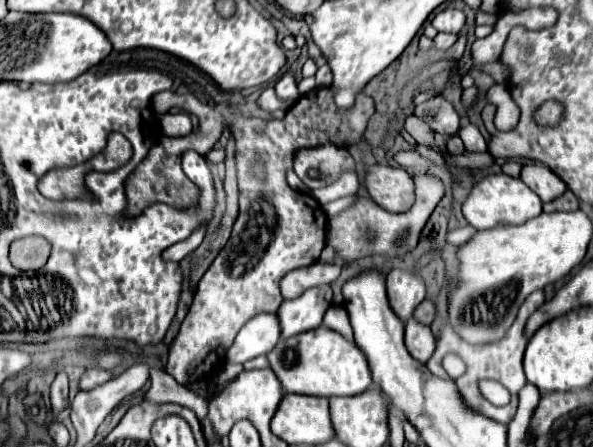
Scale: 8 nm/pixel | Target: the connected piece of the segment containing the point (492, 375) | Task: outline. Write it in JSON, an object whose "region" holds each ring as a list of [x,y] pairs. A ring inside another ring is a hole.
{"region":[[[541,290],[535,292],[535,294],[531,294],[531,296],[527,298],[527,302],[523,302],[523,306],[519,308],[519,314],[517,314],[513,326],[507,330],[505,338],[501,338],[499,342],[487,344],[487,346],[473,346],[473,344],[469,344],[469,342],[463,342],[463,340],[451,330],[451,326],[447,324],[447,326],[443,328],[443,332],[441,332],[441,338],[437,340],[437,350],[435,350],[435,354],[429,358],[427,368],[429,368],[435,376],[439,376],[439,378],[449,378],[447,372],[443,370],[443,366],[441,366],[441,360],[443,360],[443,356],[449,354],[449,352],[459,354],[459,356],[465,360],[465,364],[467,364],[467,372],[465,372],[461,378],[457,378],[457,386],[459,386],[459,390],[461,390],[465,402],[467,402],[473,410],[477,410],[477,412],[481,412],[481,414],[485,414],[485,416],[489,416],[489,418],[495,418],[495,420],[499,420],[499,422],[503,422],[503,424],[509,424],[511,418],[513,418],[515,412],[517,412],[517,392],[519,392],[519,388],[523,388],[525,382],[527,382],[527,380],[525,380],[525,374],[523,374],[523,352],[525,352],[525,346],[527,346],[527,338],[523,338],[523,328],[525,328],[527,318],[531,316],[531,312],[535,312],[543,302],[545,302],[545,296],[543,296]],[[479,378],[489,378],[489,380],[501,382],[501,384],[511,392],[511,402],[509,402],[507,406],[493,406],[491,402],[487,402],[487,400],[481,396],[479,388],[477,388],[477,380],[479,380]]]}

